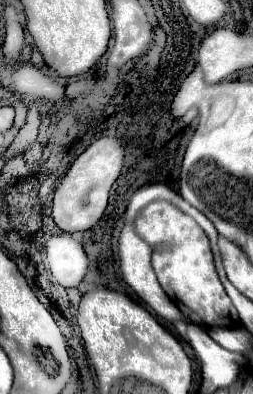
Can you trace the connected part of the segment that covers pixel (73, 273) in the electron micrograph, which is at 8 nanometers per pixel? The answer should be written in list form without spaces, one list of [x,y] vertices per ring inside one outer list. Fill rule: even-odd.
[[[71,234],[51,236],[47,242],[47,266],[63,288],[75,288],[89,270],[89,258]]]

